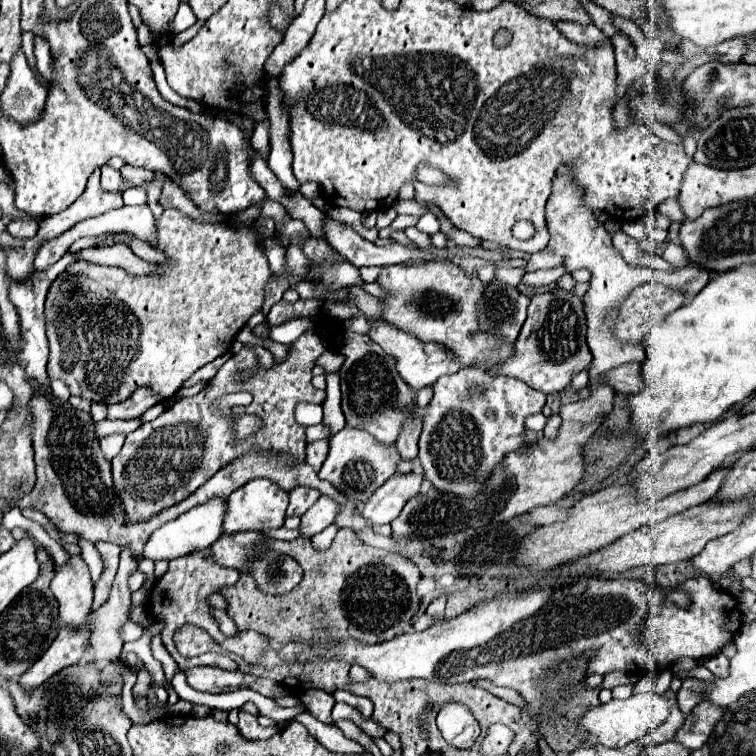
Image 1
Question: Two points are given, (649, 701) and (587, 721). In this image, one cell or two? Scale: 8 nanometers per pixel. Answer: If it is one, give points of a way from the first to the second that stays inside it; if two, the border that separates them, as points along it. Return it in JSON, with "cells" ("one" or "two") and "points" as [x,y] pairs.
{"cells":"one","points":[[608,716]]}

